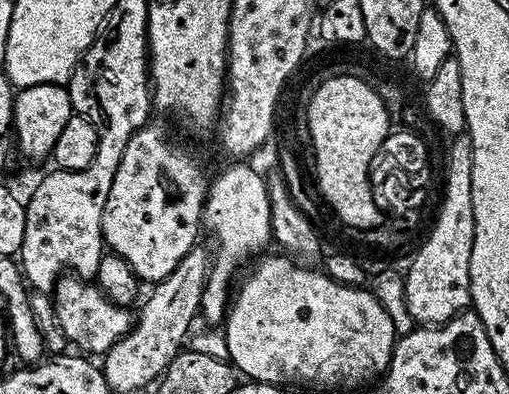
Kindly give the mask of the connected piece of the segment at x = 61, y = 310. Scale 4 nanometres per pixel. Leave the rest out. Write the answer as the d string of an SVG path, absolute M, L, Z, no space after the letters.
M64 275L59 278L56 286L58 302L54 305L54 313L58 316L58 325L62 333L74 345L79 345L86 355L98 353L105 355L112 346L128 332L126 325L127 310L121 305L114 305L106 300L97 284L87 283L74 275Z

